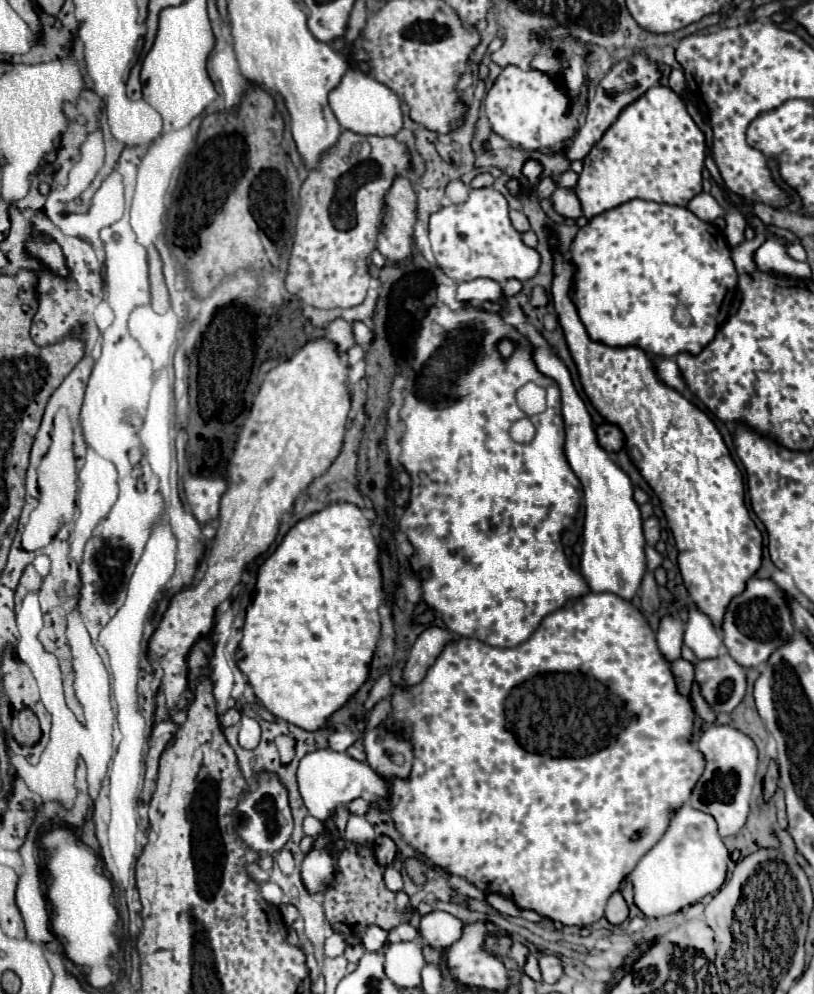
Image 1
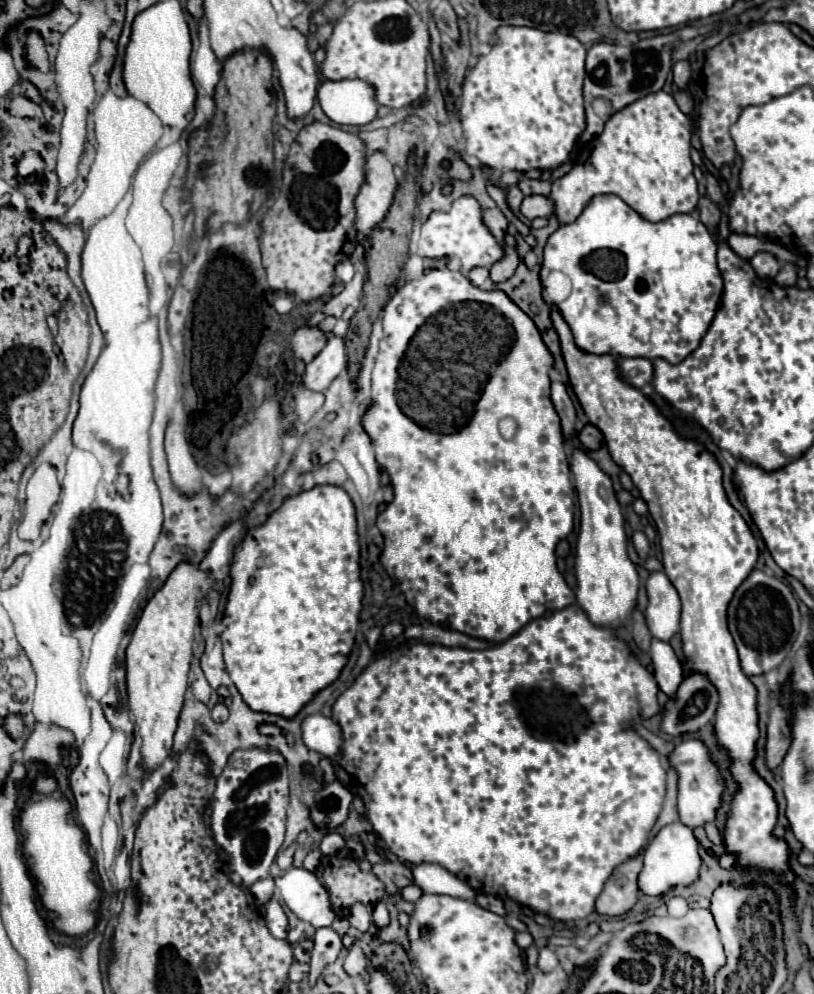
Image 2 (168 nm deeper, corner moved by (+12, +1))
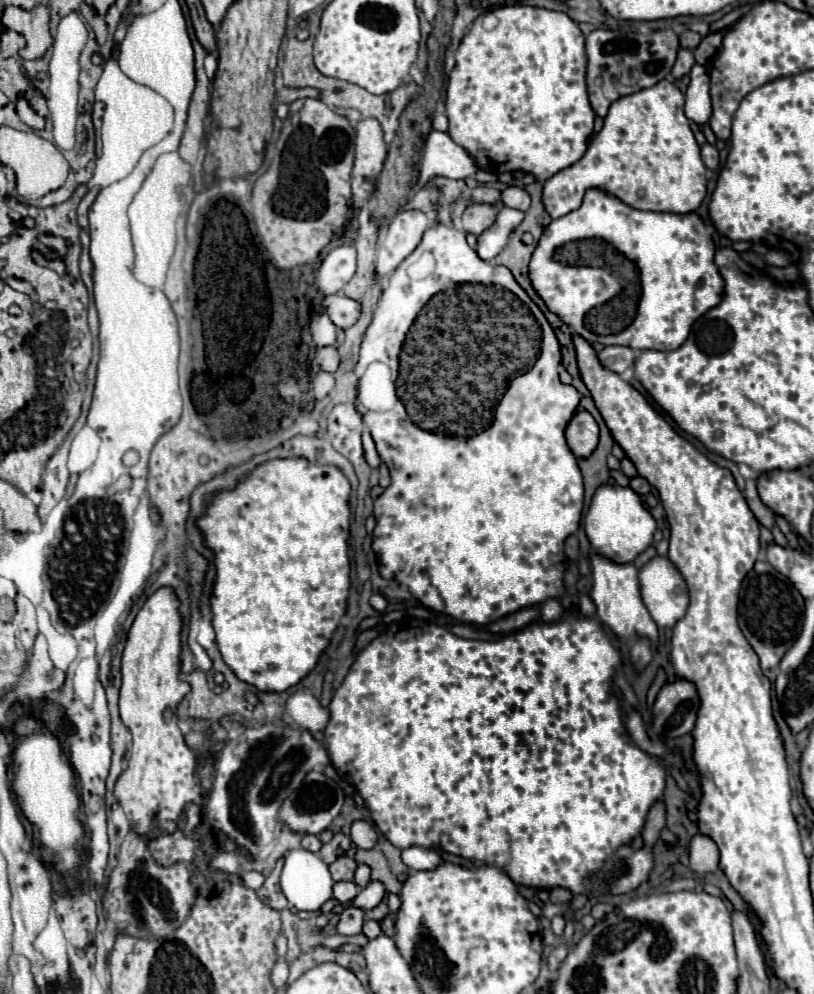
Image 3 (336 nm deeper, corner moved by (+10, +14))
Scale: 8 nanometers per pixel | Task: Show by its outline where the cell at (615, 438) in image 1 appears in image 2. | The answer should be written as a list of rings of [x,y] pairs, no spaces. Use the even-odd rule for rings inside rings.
[[[585,424],[579,432],[579,440],[587,450],[597,450],[603,444],[603,434],[593,424]]]

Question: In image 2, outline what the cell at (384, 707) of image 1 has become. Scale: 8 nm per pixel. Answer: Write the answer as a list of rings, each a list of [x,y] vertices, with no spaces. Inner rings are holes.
[[[323,714],[307,716],[301,726],[301,732],[305,746],[327,758],[337,756],[343,746],[341,726],[333,718],[327,718]]]

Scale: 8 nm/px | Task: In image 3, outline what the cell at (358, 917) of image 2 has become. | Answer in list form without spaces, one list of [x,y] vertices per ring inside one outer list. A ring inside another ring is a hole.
[[[359,863],[359,865],[357,865],[357,871],[355,871],[355,883],[357,883],[359,887],[365,887],[365,885],[371,881],[371,879],[369,879],[369,875],[371,875],[369,865]]]

